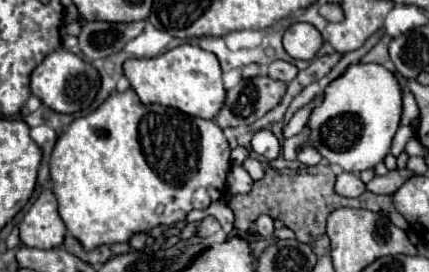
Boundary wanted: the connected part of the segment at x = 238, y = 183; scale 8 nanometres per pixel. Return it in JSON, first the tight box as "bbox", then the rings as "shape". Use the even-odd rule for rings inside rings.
{"bbox":[227,166,255,196],"shape":[[[233,166],[233,168],[229,170],[227,188],[229,188],[229,192],[231,192],[233,196],[237,196],[237,194],[249,194],[251,188],[253,188],[253,184],[255,184],[255,182],[253,182],[253,178],[247,174],[245,168]]]}

